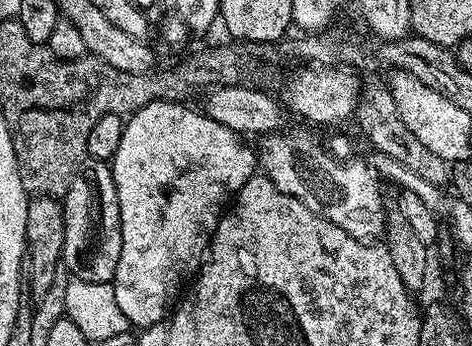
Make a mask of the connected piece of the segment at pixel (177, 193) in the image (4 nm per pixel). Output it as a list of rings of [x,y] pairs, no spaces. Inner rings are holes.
[[[155,100],[149,106],[130,113],[123,125],[121,146],[117,146],[115,159],[110,161],[119,203],[123,251],[123,259],[117,262],[113,281],[115,297],[128,325],[135,327],[136,324],[139,330],[162,324],[168,319],[189,277],[204,263],[219,217],[235,193],[257,172],[256,153],[243,145],[244,137],[240,133],[229,130],[229,126],[221,126],[221,122],[209,118],[206,111],[199,109],[198,112],[185,105],[173,100]]]

